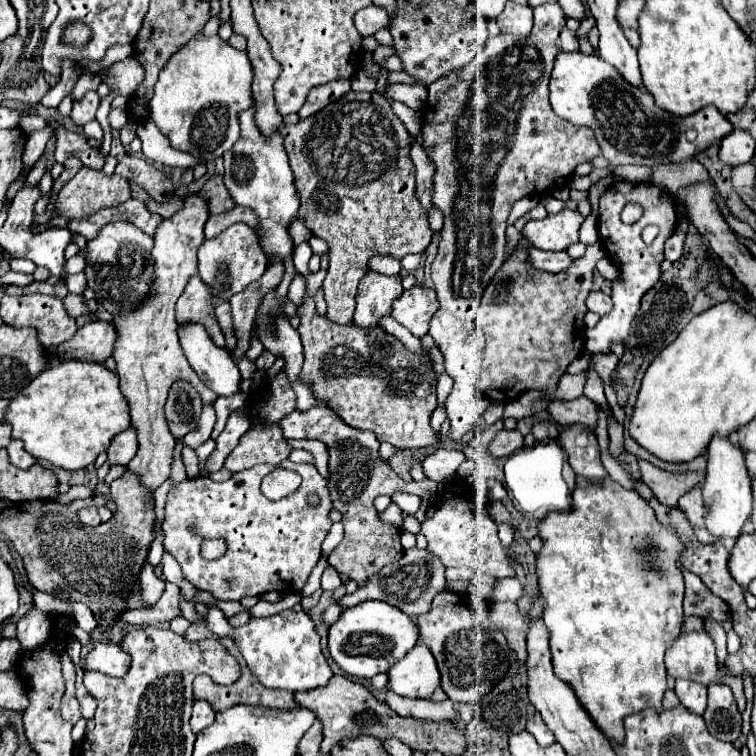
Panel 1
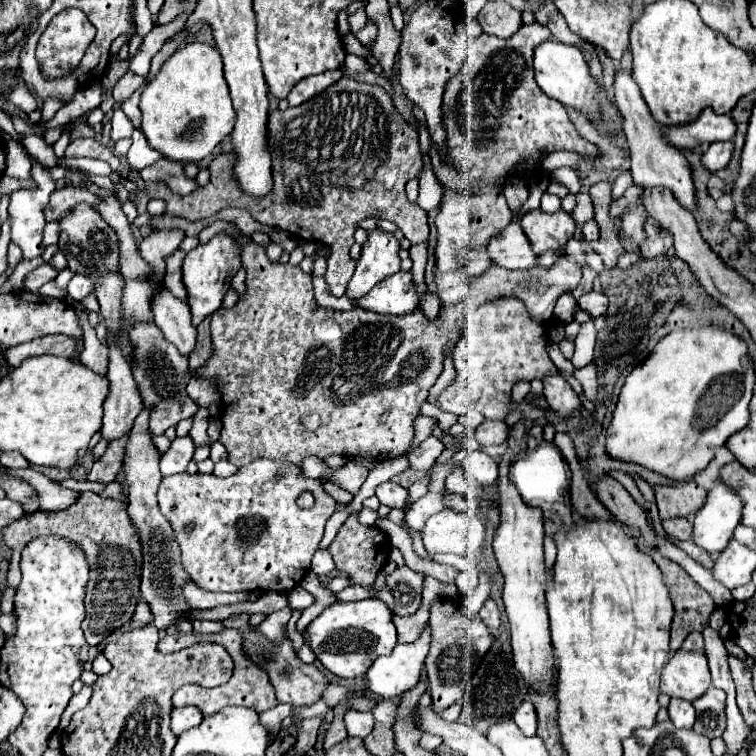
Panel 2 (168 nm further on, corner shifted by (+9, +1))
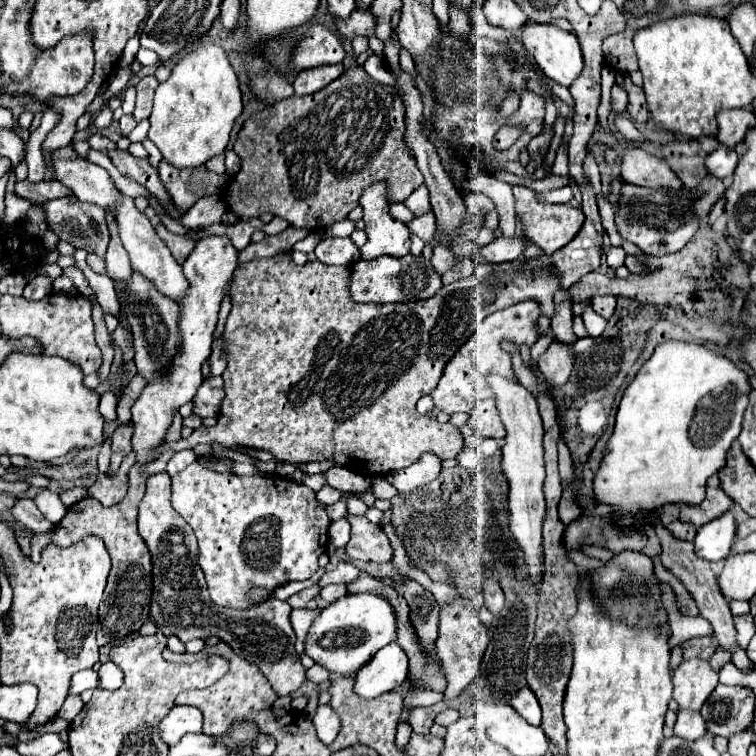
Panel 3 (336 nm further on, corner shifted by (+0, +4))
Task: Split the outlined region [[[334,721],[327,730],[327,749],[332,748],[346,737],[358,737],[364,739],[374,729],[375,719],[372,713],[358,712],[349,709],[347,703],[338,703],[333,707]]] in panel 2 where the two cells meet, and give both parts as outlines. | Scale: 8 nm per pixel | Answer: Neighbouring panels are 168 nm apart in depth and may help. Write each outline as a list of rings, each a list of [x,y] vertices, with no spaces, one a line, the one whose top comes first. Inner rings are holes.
[[[338,703],[337,706],[333,707],[334,721],[331,722],[331,726],[327,730],[326,743],[327,749],[332,748],[338,744],[338,742],[345,740],[347,737],[347,728],[344,725],[343,717],[346,710],[349,710],[347,703]]]
[[[352,709],[346,710],[343,720],[347,728],[347,737],[364,739],[371,734],[375,725],[372,713],[358,712]]]

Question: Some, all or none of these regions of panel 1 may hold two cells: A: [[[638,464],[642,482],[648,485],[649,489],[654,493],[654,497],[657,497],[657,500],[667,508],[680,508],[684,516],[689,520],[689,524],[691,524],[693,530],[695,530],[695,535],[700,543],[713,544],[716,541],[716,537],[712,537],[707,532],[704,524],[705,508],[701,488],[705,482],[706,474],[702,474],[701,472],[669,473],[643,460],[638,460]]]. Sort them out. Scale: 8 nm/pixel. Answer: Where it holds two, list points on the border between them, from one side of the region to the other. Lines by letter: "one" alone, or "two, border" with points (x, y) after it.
A: two, border (701, 486), (695, 486), (685, 493), (677, 501), (678, 507)

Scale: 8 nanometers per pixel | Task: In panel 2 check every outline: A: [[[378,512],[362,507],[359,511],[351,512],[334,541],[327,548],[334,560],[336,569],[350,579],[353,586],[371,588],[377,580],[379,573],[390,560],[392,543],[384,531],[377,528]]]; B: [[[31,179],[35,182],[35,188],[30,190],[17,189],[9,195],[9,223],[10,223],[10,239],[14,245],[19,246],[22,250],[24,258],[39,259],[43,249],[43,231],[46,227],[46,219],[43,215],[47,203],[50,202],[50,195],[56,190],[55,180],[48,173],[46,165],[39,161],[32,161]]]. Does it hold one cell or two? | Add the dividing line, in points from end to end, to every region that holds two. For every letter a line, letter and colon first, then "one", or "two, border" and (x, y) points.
A: two, border (359, 511), (357, 517), (362, 524), (376, 527)
B: one

